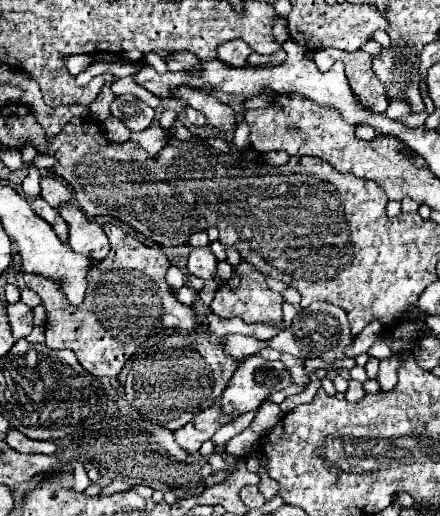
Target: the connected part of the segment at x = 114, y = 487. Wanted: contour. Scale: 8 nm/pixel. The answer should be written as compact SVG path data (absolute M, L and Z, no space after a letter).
M119 475L116 476L113 481L101 491L101 493L99 493L99 496L109 496L114 493L129 491L132 489L132 486L133 484L131 482Z

